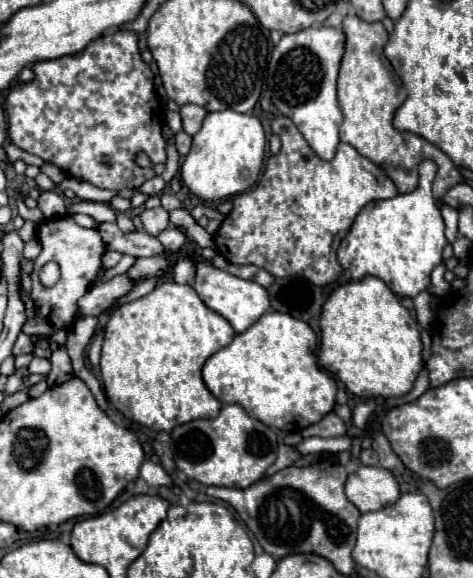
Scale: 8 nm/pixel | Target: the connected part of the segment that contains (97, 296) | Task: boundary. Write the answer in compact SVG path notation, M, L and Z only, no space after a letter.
M118 275L98 287L90 287L86 291L86 295L78 301L78 315L86 317L86 315L92 315L92 317L98 317L102 315L104 311L108 311L112 307L112 303L126 295L130 289L132 289L132 281L126 277L126 275Z

